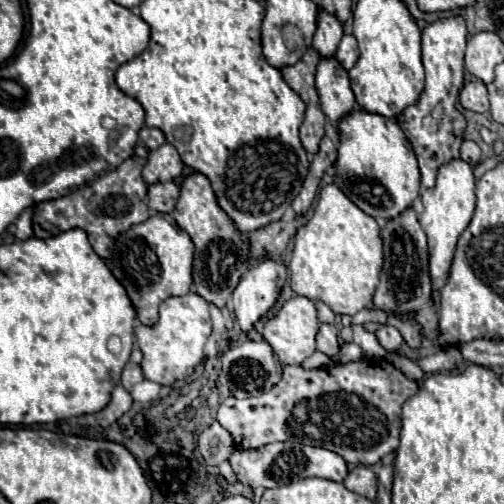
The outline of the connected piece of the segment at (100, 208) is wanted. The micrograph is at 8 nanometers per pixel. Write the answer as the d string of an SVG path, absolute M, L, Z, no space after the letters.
M132 156L126 162L122 162L122 166L118 166L118 170L110 172L110 174L102 174L102 178L96 178L94 182L90 182L88 186L70 192L58 200L48 200L48 202L40 202L34 206L34 236L38 238L50 238L56 236L64 230L70 228L82 228L88 234L88 240L92 244L92 248L96 250L96 254L100 258L110 258L112 248L110 248L110 234L102 230L102 220L104 218L112 218L118 222L118 228L110 228L110 232L122 232L126 228L130 228L136 222L144 222L150 218L150 208L148 208L148 186L142 178L142 168L146 166L146 158L138 158Z

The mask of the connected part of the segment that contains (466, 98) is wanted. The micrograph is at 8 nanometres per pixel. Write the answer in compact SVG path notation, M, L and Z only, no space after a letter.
M482 80L468 82L460 92L460 104L474 112L488 112L490 100L488 100L488 90L486 90L484 82Z

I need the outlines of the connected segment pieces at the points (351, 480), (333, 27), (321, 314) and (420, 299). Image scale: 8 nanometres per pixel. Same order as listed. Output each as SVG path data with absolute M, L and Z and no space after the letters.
M356 466L348 472L344 486L360 496L366 496L370 500L376 498L376 474L370 466Z
M320 10L318 14L318 30L312 40L312 48L320 54L320 58L332 58L338 50L338 42L342 40L342 24L338 18Z
M316 300L316 308L318 308L318 320L322 322L322 324L334 324L334 312L324 304L324 302L318 302Z
M412 208L402 212L398 218L388 220L386 228L382 230L382 240L384 240L384 268L380 274L380 284L374 294L374 306L386 310L386 312L406 312L406 310L416 310L418 322L424 326L424 334L430 340L436 340L436 328L438 328L438 316L436 316L436 306L432 300L432 286L430 286L430 276L426 270L426 234L420 228L416 214Z

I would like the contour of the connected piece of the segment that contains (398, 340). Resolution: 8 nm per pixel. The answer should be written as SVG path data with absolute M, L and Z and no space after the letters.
M386 324L386 326L378 328L378 330L374 332L374 336L378 338L380 346L382 346L382 348L386 348L386 350L398 350L398 348L402 346L402 342L404 342L402 334L400 334L394 326L390 326L390 324Z

